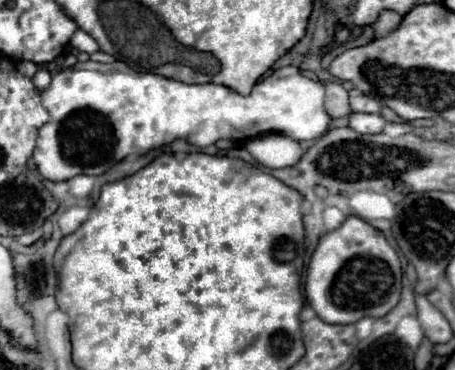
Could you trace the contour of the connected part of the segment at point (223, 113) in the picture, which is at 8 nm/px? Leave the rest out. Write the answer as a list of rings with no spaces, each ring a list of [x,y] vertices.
[[[88,62],[88,68],[60,70],[52,78],[50,86],[42,90],[42,106],[48,110],[50,120],[40,128],[32,158],[38,172],[52,182],[70,180],[78,174],[100,176],[126,156],[144,154],[152,148],[170,144],[176,138],[186,138],[200,148],[210,146],[220,138],[242,140],[266,132],[282,132],[284,136],[294,136],[294,140],[316,140],[330,130],[332,122],[324,110],[324,84],[302,76],[294,66],[274,70],[270,76],[256,82],[248,96],[242,96],[222,84],[184,84],[158,74],[142,74],[124,62],[104,66]]]

